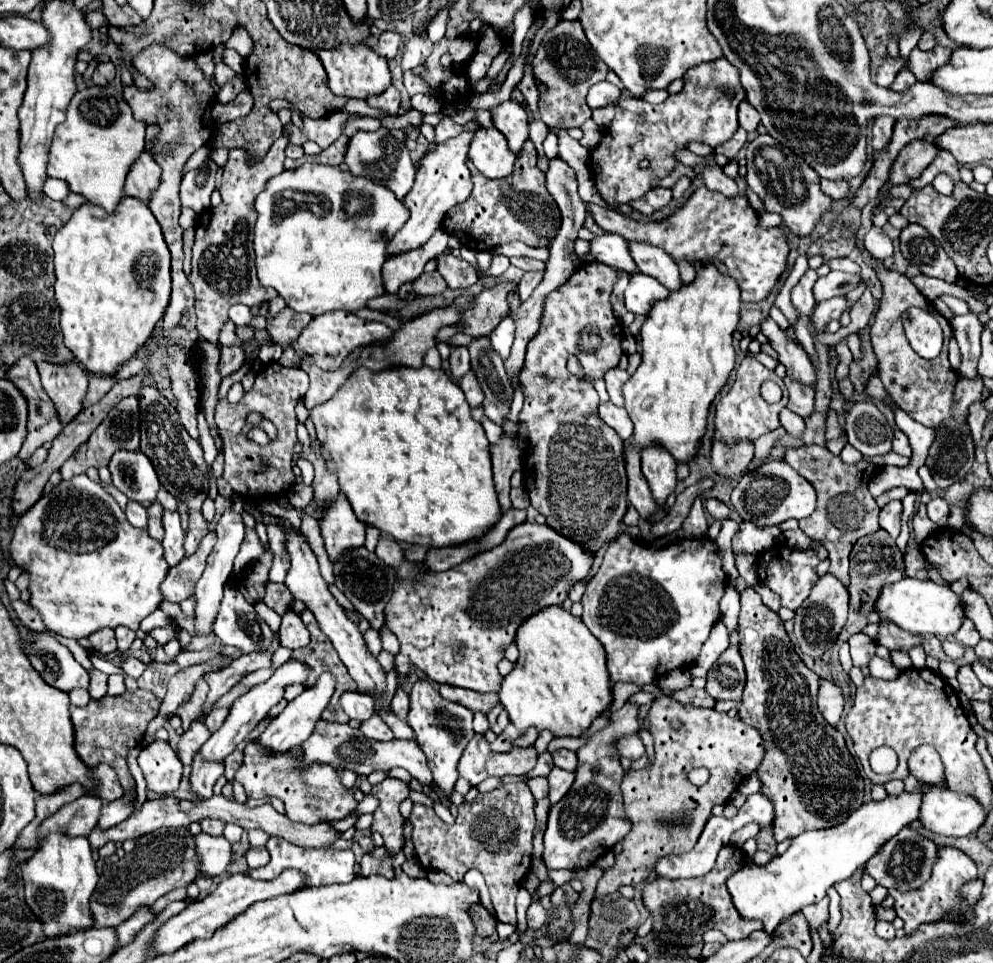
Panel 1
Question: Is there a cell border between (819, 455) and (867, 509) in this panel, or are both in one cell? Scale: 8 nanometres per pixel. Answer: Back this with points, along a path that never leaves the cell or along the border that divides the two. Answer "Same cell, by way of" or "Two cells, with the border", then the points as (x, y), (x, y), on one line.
Same cell, by way of (827, 470), (843, 475), (867, 496)

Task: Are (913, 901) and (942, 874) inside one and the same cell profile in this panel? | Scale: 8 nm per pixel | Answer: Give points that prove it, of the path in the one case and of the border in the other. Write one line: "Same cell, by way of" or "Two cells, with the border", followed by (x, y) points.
Same cell, by way of (922, 905)

